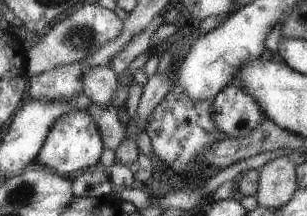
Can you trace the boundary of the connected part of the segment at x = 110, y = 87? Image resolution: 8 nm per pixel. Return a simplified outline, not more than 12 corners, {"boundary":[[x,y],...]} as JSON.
{"boundary":[[94,66],[82,78],[82,92],[106,108],[119,86],[110,66]]}

